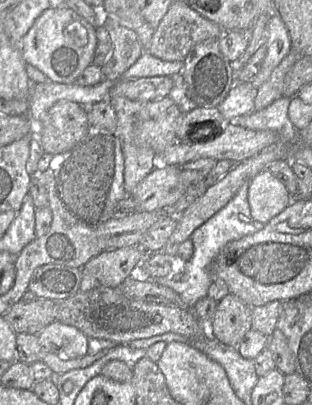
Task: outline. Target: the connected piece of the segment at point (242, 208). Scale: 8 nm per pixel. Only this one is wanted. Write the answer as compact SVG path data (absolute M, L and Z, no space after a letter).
M244 182L222 209L193 231L190 236L193 243L193 255L189 260L180 264L180 272L182 273L180 281L173 280L174 270L165 277L148 279L173 289L180 296L183 305L188 309L192 310L198 300L207 296L208 288L214 280L211 265L221 249L230 241L251 235L265 226L265 224L254 220L251 216L248 202L249 182Z

